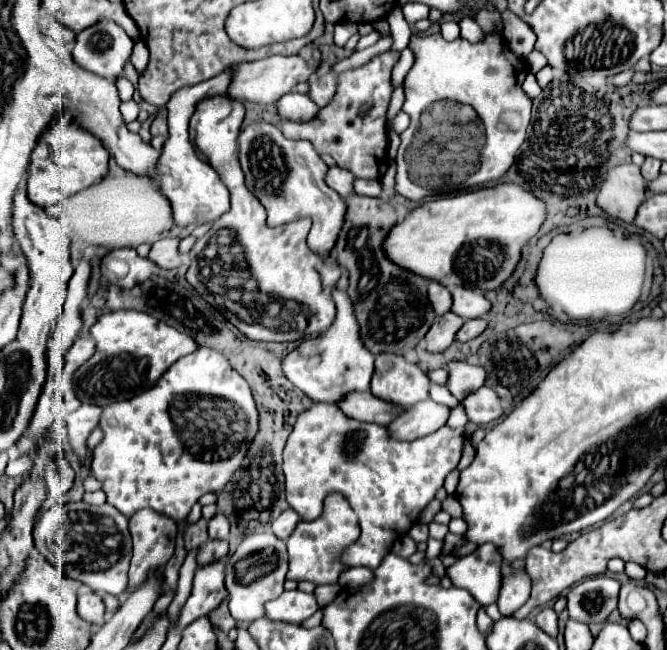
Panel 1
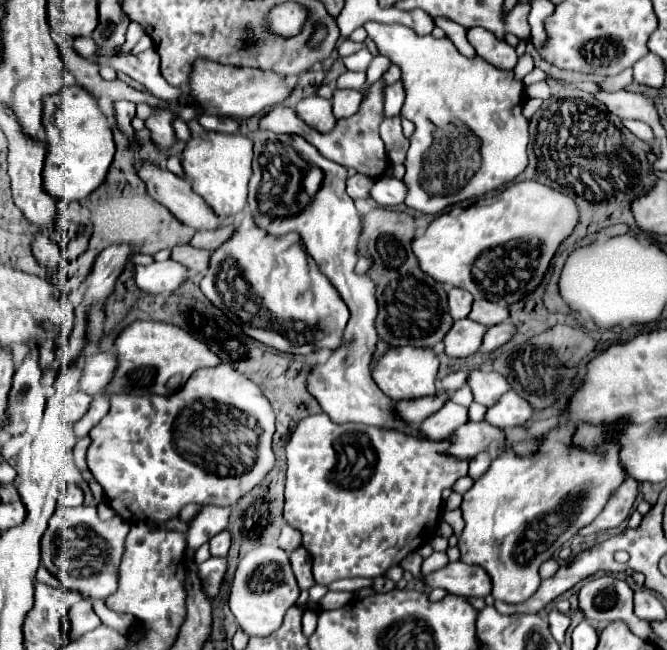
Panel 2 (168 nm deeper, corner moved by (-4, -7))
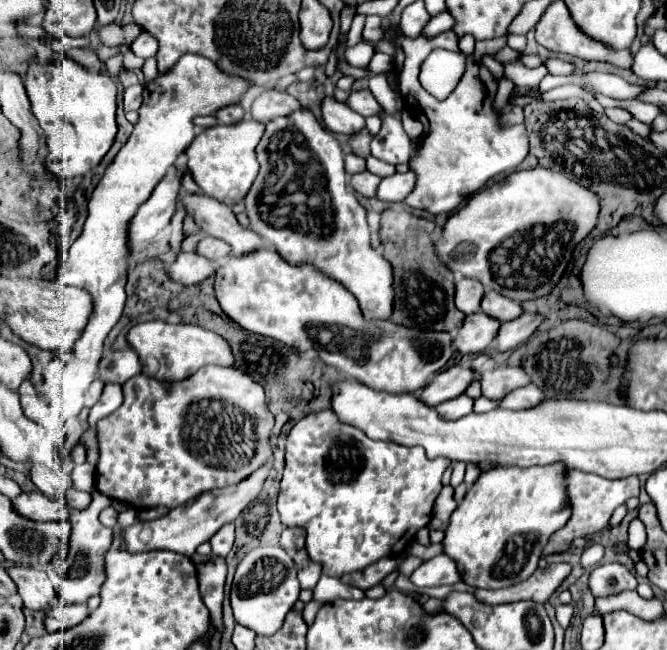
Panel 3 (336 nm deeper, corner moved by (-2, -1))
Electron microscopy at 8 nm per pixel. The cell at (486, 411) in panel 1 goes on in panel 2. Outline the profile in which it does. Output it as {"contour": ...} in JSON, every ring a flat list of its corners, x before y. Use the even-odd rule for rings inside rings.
{"contour":[[511,390,503,394,495,406,487,410,485,420,497,428,511,430,525,424,531,416,533,416,533,406,525,398,521,398,515,390]]}

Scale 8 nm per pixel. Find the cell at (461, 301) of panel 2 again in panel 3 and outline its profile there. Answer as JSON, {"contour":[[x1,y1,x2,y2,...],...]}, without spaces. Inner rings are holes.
{"contour":[[461,278,455,282,455,306,461,312,465,314,479,312,481,298,483,298,483,286,477,280]]}

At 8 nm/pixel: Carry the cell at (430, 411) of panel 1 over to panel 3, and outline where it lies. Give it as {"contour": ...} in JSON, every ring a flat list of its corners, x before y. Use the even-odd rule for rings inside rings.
{"contour":[[465,394,435,406,439,416,443,416,443,420,457,420,461,416,467,416,471,412,471,408,473,408,473,400,469,396,465,396]]}

